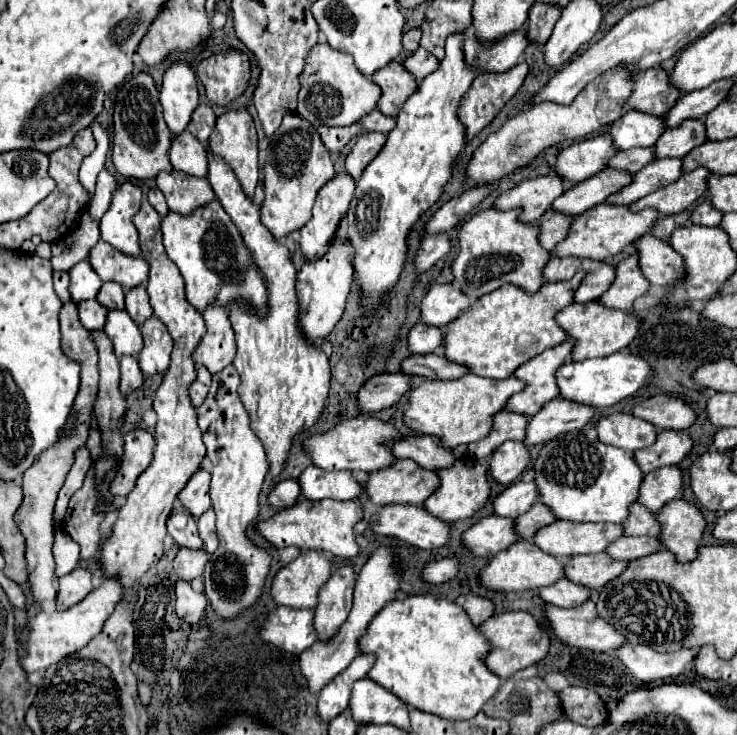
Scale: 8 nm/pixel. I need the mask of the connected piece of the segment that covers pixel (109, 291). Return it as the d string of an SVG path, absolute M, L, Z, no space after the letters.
M104 284L100 288L100 296L96 300L100 304L104 304L108 310L126 310L124 288L120 288L118 284Z

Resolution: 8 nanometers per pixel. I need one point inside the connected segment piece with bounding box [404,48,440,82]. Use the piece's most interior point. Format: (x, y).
(421, 63)

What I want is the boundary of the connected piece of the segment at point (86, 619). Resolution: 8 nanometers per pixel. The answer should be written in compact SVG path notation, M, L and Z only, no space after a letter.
M104 578L102 586L90 592L76 608L64 610L64 612L40 612L38 616L30 618L28 622L28 642L26 642L26 654L22 658L26 672L44 672L52 664L58 664L60 660L72 656L74 652L82 650L104 626L104 622L114 612L116 604L122 600L122 584L118 578Z

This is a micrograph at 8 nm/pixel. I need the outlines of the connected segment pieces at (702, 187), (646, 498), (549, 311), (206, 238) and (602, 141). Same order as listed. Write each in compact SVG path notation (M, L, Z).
M696 168L690 174L680 176L676 184L670 184L668 188L660 188L636 202L630 204L632 212L640 212L644 208L656 208L662 214L678 214L686 210L690 204L694 204L704 192L708 190L708 176L712 172L708 168Z
M666 466L646 474L638 502L652 508L652 512L660 512L666 502L680 498L682 490L684 490L684 476L680 466Z
M576 272L570 280L548 282L536 294L528 294L514 284L504 284L502 288L484 294L472 304L472 310L448 324L444 334L446 358L458 364L468 364L470 372L484 378L502 380L512 376L518 366L568 338L556 322L556 314L574 302L574 292L584 276L586 272Z
M218 200L212 202L212 218L208 220L202 216L202 208L198 208L192 216L168 212L162 220L162 234L168 258L184 276L186 298L198 312L204 312L210 304L224 308L230 308L230 304L248 304L258 318L268 314L268 290L264 276L260 274L252 252L244 244L240 230L234 226Z
M600 134L562 150L552 172L556 172L558 176L564 176L566 182L578 184L594 176L596 172L604 170L608 166L608 160L616 154L618 150L612 138L608 134Z

